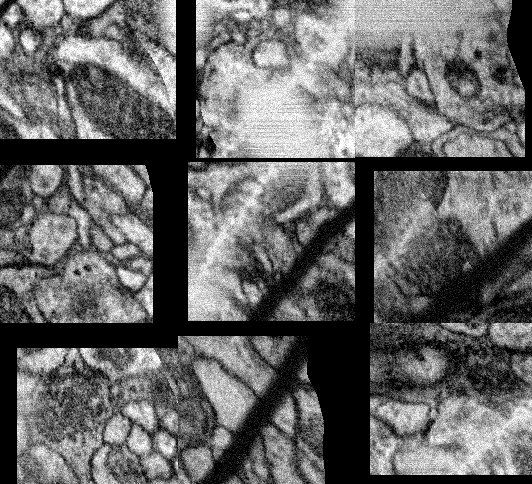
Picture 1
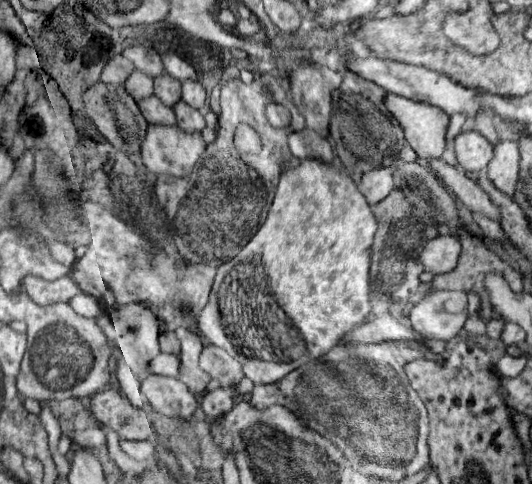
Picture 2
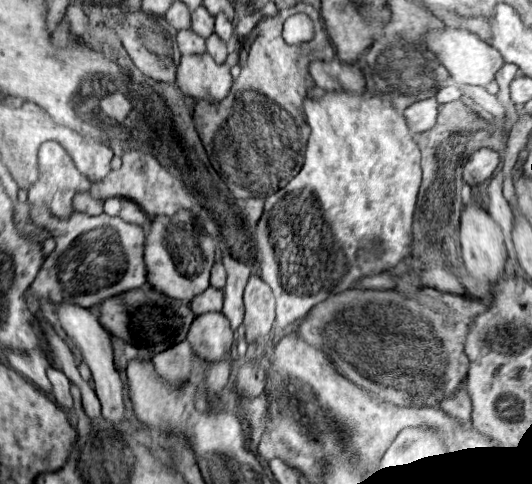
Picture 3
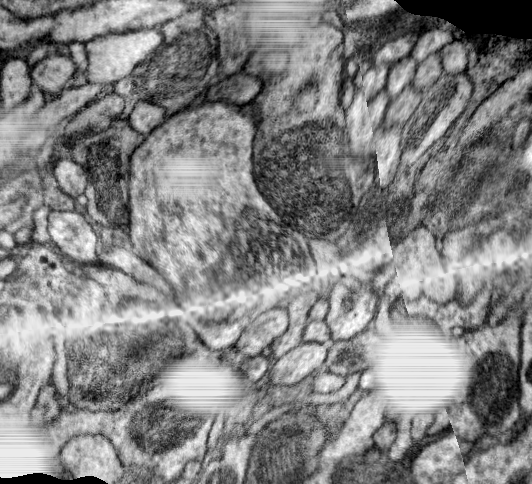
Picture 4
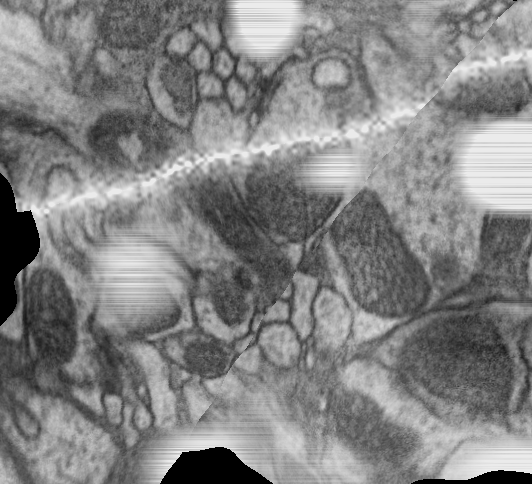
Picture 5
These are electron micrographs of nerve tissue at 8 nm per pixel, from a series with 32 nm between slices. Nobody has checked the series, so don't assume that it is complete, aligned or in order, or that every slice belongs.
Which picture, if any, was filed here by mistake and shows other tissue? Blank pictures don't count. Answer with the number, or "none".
none

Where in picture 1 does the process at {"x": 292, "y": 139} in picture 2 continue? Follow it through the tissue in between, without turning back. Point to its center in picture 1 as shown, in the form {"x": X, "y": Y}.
{"x": 319, "y": 82}

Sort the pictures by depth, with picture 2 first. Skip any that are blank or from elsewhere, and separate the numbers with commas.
2, 4, 1, 5, 3

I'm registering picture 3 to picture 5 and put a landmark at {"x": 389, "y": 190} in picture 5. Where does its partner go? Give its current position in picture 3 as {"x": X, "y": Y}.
{"x": 329, "y": 185}

